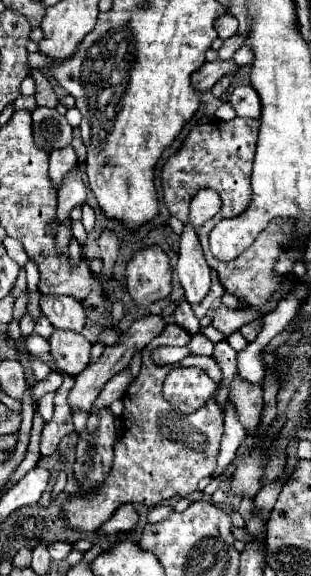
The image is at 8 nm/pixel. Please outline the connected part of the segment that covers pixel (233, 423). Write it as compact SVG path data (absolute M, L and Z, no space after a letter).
M225 399L225 431L223 431L223 439L221 439L217 467L211 473L211 477L219 477L225 473L229 463L235 459L237 447L243 443L245 437L247 437L247 431L241 427L241 421L237 419L237 411L235 411L233 403L229 399Z

